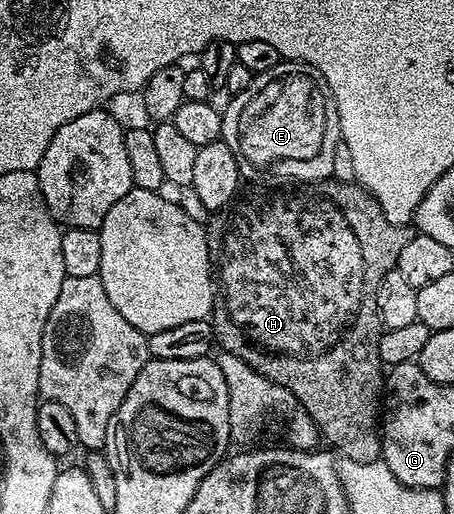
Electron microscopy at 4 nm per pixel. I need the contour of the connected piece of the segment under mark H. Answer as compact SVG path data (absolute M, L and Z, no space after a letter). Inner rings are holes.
M326 179L305 183L295 201L288 201L281 192L273 191L269 193L270 197L249 197L246 201L238 200L210 216L207 222L209 255L215 262L215 300L211 324L216 344L221 345L220 348L224 352L243 359L243 363L259 371L259 375L279 383L279 387L287 387L287 391L295 395L298 405L317 424L318 434L324 440L326 437L334 445L332 446L334 450L341 449L340 456L344 460L371 463L381 457L379 414L383 392L383 366L379 359L379 339L383 326L375 307L375 295L379 291L379 283L383 283L383 275L387 275L397 267L400 252L407 245L411 233L408 228L387 223L387 215L383 215L377 200L363 186L352 180L349 180L350 182L337 180Z

